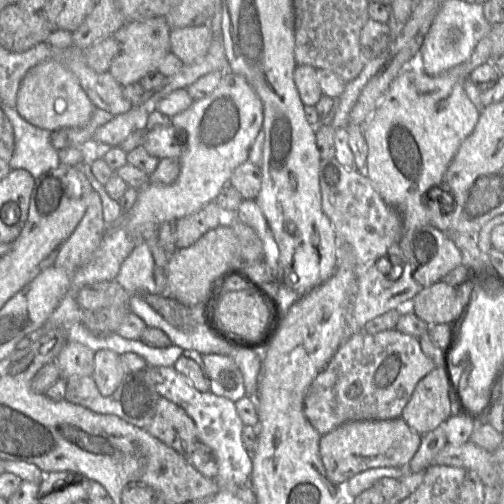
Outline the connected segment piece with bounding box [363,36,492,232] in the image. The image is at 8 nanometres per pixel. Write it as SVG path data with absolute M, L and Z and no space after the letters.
M488 36L482 38L471 57L438 75L428 75L421 67L420 53L412 64L406 64L390 83L376 110L363 125L363 135L368 146L366 176L371 180L383 200L396 209L401 216L403 232L430 224L426 199L435 199L436 194L428 195L429 190L444 181L446 170L461 143L474 130L480 110L469 99L464 82L478 66L492 61L492 42Z

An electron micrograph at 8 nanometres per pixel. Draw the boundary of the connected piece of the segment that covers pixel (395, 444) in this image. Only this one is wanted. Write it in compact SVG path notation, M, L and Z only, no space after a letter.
M402 418L390 420L361 420L346 422L320 437L319 451L328 479L343 487L354 475L372 468L407 468L417 452L422 436L412 430Z

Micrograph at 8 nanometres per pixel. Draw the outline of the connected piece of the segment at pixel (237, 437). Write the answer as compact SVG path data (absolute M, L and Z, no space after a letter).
M148 366L145 368L160 396L182 407L195 423L200 442L213 449L217 457L218 473L215 480L221 487L236 489L249 484L253 455L242 440L244 424L238 415L235 402L214 393L198 391L174 366Z

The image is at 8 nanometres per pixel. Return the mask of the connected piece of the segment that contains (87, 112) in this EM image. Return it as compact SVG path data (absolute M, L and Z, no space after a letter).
M54 60L30 68L20 83L16 97L19 115L33 126L50 132L85 126L94 108L77 77L65 65Z

